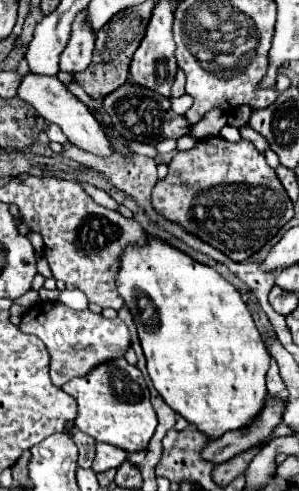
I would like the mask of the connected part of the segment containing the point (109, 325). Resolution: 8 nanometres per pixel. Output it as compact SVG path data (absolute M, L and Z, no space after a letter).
M39 302L37 308L31 308L23 316L19 328L21 332L35 334L47 346L51 354L51 382L57 388L73 378L87 376L93 368L105 362L121 358L131 346L127 324L121 318L107 320L91 310L73 310L59 302Z

